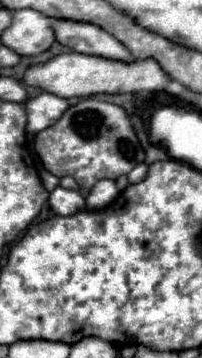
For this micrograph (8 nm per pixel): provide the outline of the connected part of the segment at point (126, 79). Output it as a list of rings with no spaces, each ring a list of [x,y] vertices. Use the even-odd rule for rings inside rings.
[[[59,54],[43,64],[33,64],[25,72],[25,84],[41,88],[45,92],[51,92],[61,98],[87,98],[93,94],[127,94],[127,92],[159,92],[169,82],[169,76],[161,70],[161,66],[155,60],[135,60],[131,64],[117,62],[117,60],[105,60],[99,56],[87,56],[87,54]]]

